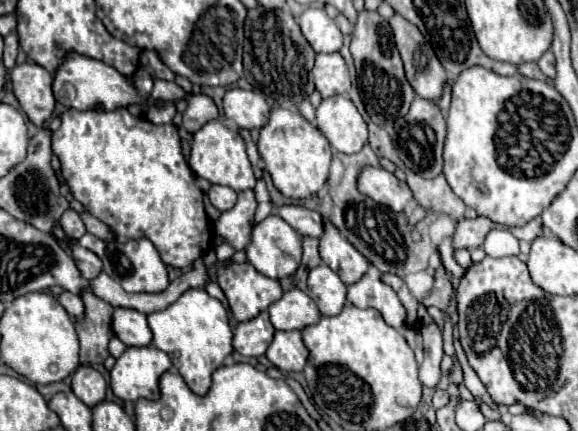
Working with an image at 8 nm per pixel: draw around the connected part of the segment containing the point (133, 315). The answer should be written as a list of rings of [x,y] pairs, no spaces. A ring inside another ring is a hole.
[[[116,307],[112,315],[112,329],[128,347],[144,347],[152,343],[152,331],[146,323],[146,315],[136,309]]]

